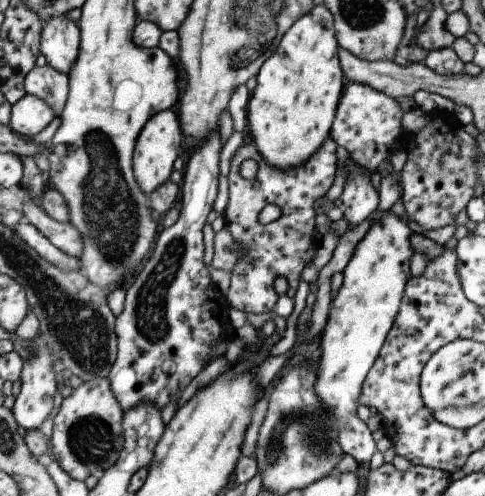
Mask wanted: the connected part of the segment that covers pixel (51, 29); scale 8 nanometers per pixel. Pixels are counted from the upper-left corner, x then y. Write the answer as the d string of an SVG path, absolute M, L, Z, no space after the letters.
M68 14L46 21L41 31L41 54L46 57L47 64L54 70L68 75L77 62L81 32L80 27L76 23L67 20L67 16Z

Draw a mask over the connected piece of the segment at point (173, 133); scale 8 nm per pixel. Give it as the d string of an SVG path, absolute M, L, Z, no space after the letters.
M175 109L160 112L158 116L152 116L138 135L133 152L133 173L139 187L150 196L159 186L162 186L174 170L174 162L181 155L183 142L183 130L181 122L178 122L178 114Z

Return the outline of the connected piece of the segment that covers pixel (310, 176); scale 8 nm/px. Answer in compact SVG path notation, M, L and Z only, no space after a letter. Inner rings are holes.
M328 136L320 150L308 163L290 171L279 171L268 165L253 142L252 144L246 144L246 146L240 146L236 151L231 160L229 174L229 201L223 214L226 215L224 218L225 226L230 229L232 236L243 246L245 254L231 272L231 285L226 299L232 307L242 310L244 313L264 314L264 312L270 312L279 297L274 291L274 280L279 276L284 276L287 279L288 288L285 294L290 298L294 298L296 290L298 290L300 274L302 274L302 270L306 268L308 262L312 260L314 252L316 252L312 244L312 232L316 228L316 215L319 210L316 209L314 203L319 198L323 198L334 184L337 175L337 147L333 139ZM249 158L256 160L256 164L259 166L257 176L252 180L244 179L240 175L240 164ZM268 204L279 206L282 213L279 219L262 225L258 221L258 214Z

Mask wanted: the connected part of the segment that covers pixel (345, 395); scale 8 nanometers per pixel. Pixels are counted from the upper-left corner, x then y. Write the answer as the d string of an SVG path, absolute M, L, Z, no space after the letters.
M386 211L377 221L374 221L365 236L357 244L355 251L347 266L342 271L344 281L341 288L335 294L330 306L331 310L327 315L327 323L320 334L320 370L317 374L315 384L318 396L325 404L324 409L328 409L334 416L335 422L332 424L339 428L339 443L345 454L349 454L362 466L362 474L367 478L367 474L372 470L370 460L376 454L376 442L372 437L368 425L356 415L359 406L359 396L363 387L363 382L370 372L372 365L378 358L380 349L384 346L389 332L394 326L398 309L403 299L403 294L409 278L411 277L411 260L413 248L410 243L410 236L413 230L409 222L396 214L394 211Z

